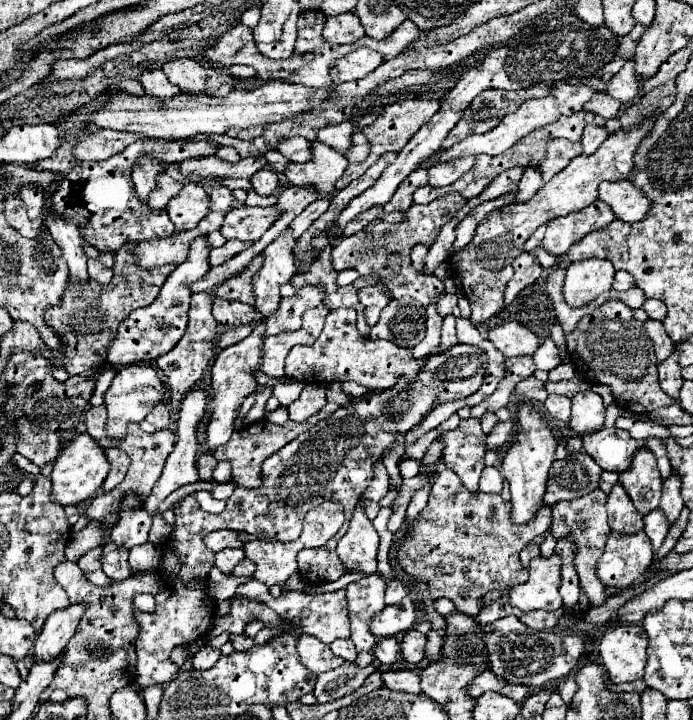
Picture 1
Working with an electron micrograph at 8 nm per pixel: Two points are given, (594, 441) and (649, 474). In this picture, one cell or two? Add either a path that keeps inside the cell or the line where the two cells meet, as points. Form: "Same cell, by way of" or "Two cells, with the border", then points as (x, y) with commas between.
Two cells, with the border (618, 473), (628, 470), (628, 467), (631, 465), (631, 460), (633, 459), (633, 456), (636, 454), (636, 451), (638, 449), (644, 448), (645, 446)

